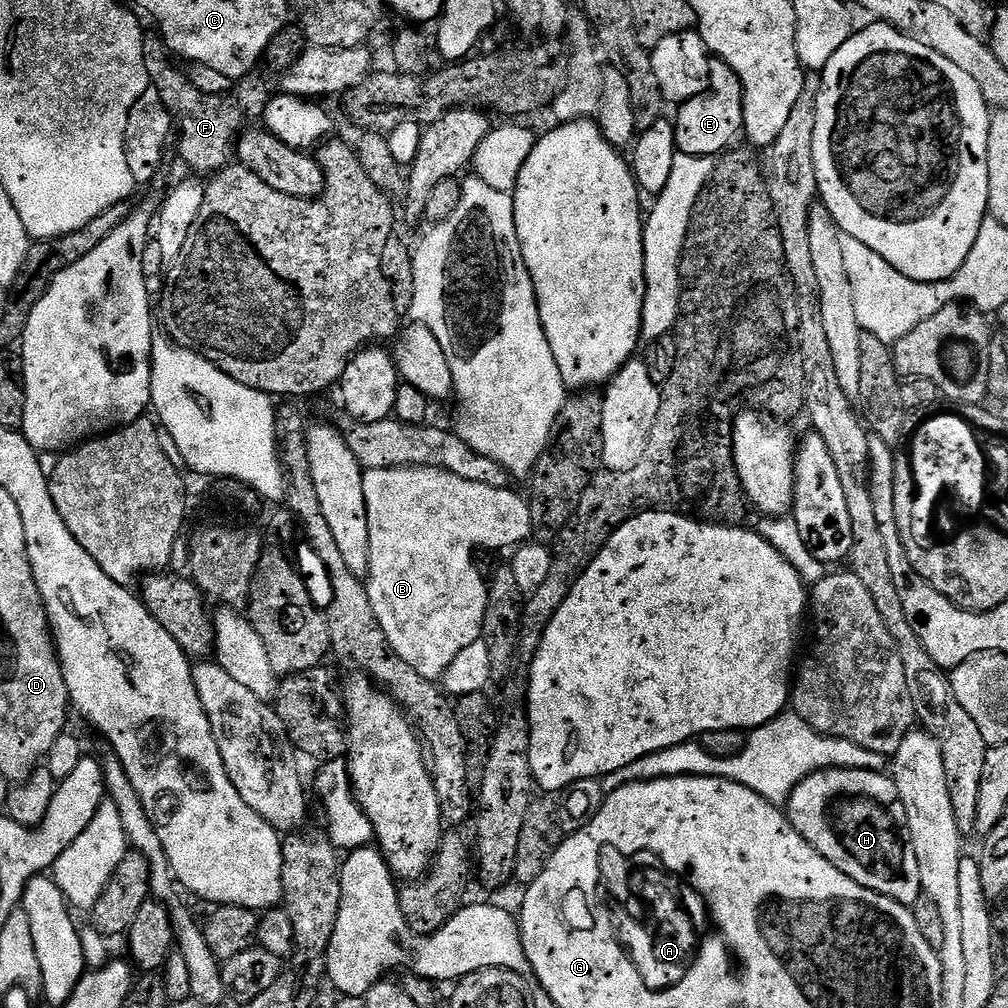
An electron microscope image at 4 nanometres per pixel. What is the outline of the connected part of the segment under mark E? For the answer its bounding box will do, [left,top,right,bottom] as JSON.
[675,59,744,155]

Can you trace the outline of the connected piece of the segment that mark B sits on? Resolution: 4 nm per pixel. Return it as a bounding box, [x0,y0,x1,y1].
[362,468,533,681]

